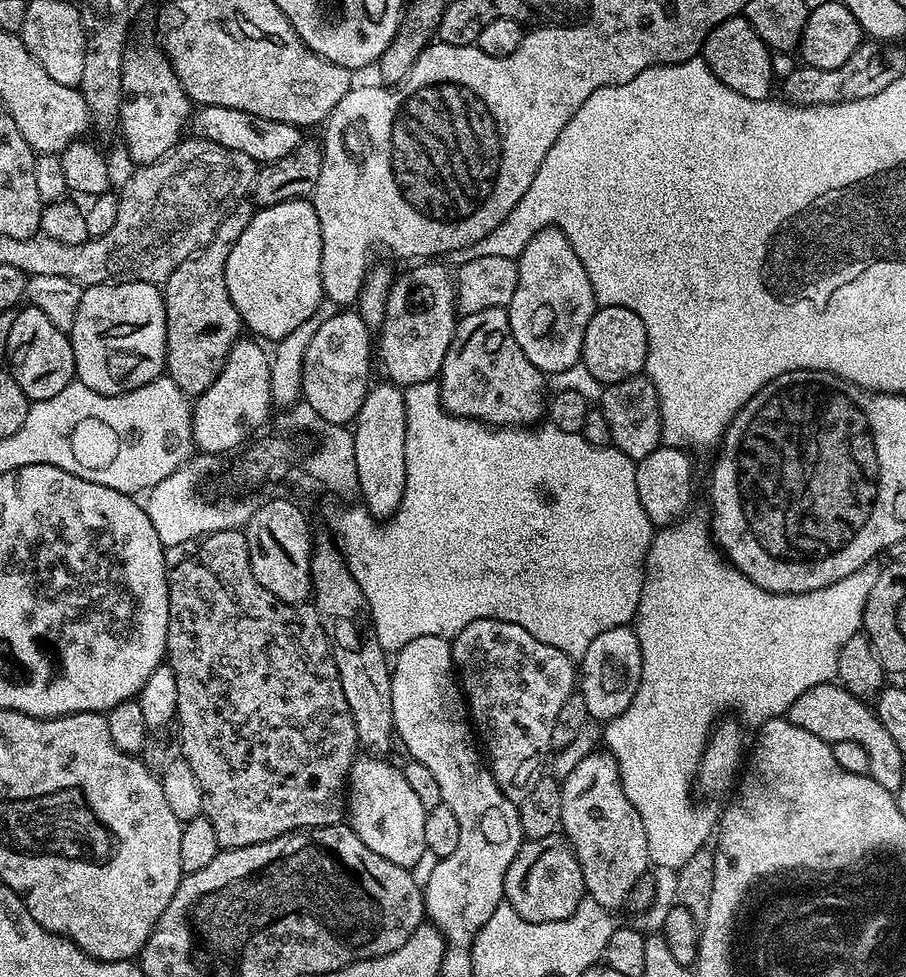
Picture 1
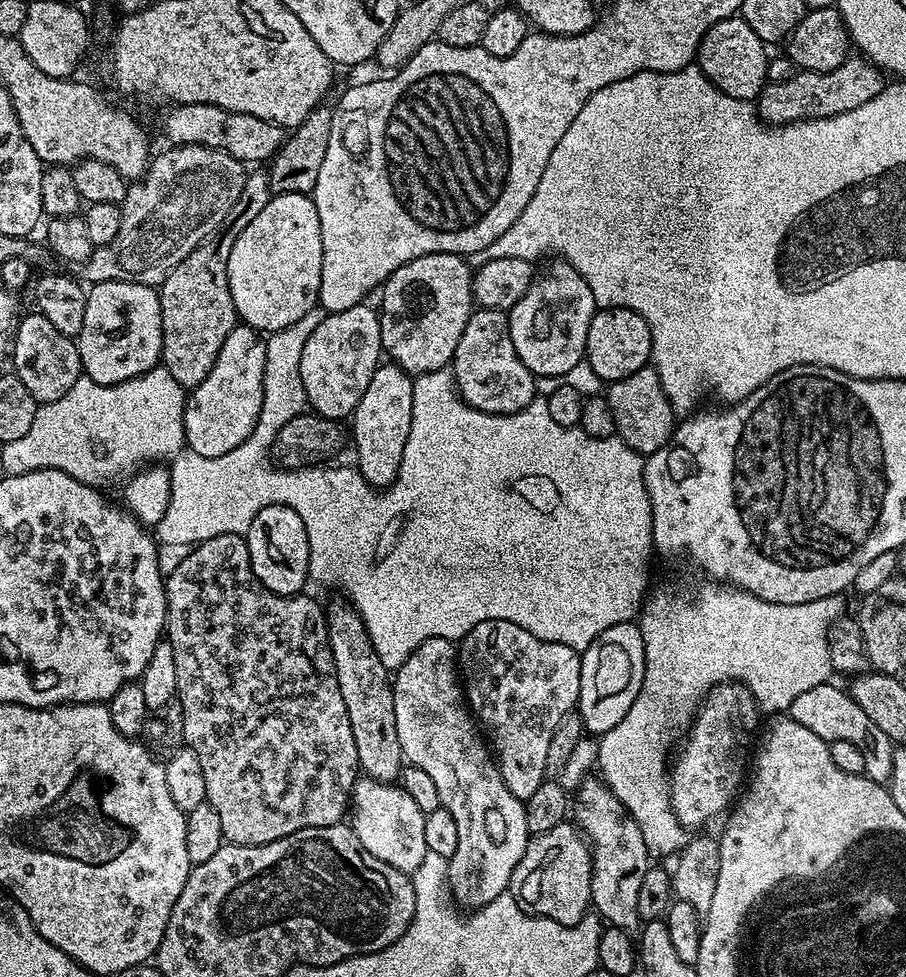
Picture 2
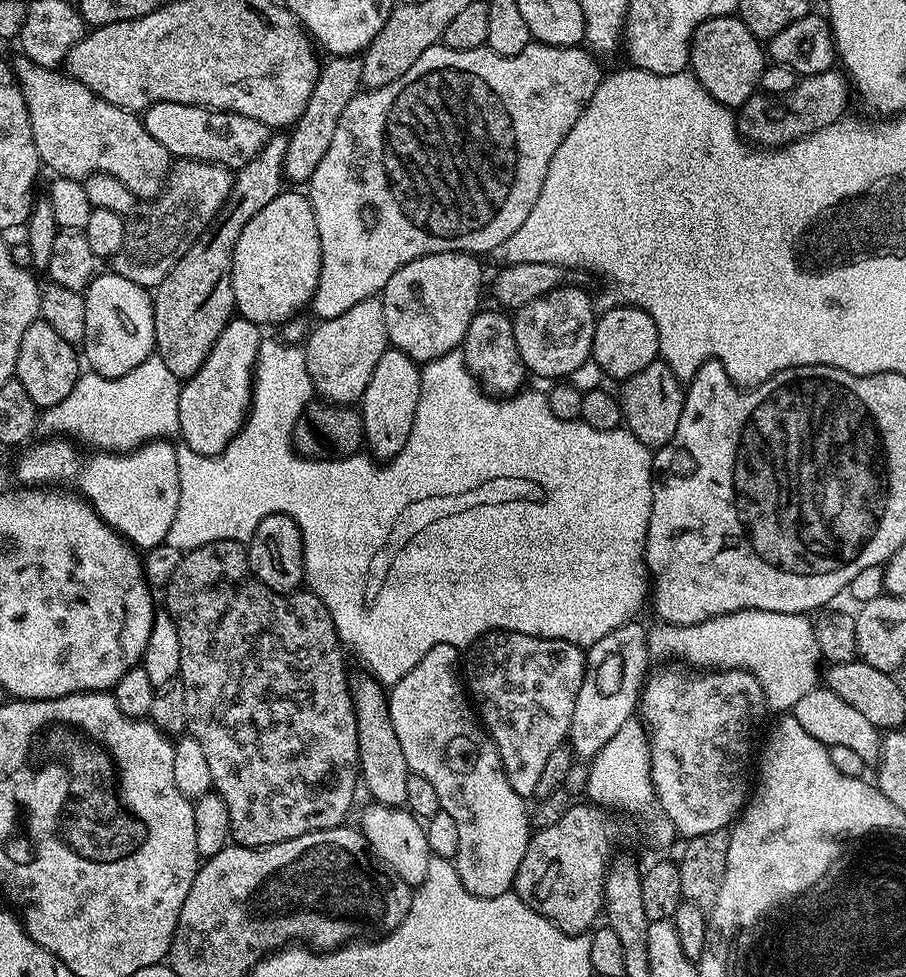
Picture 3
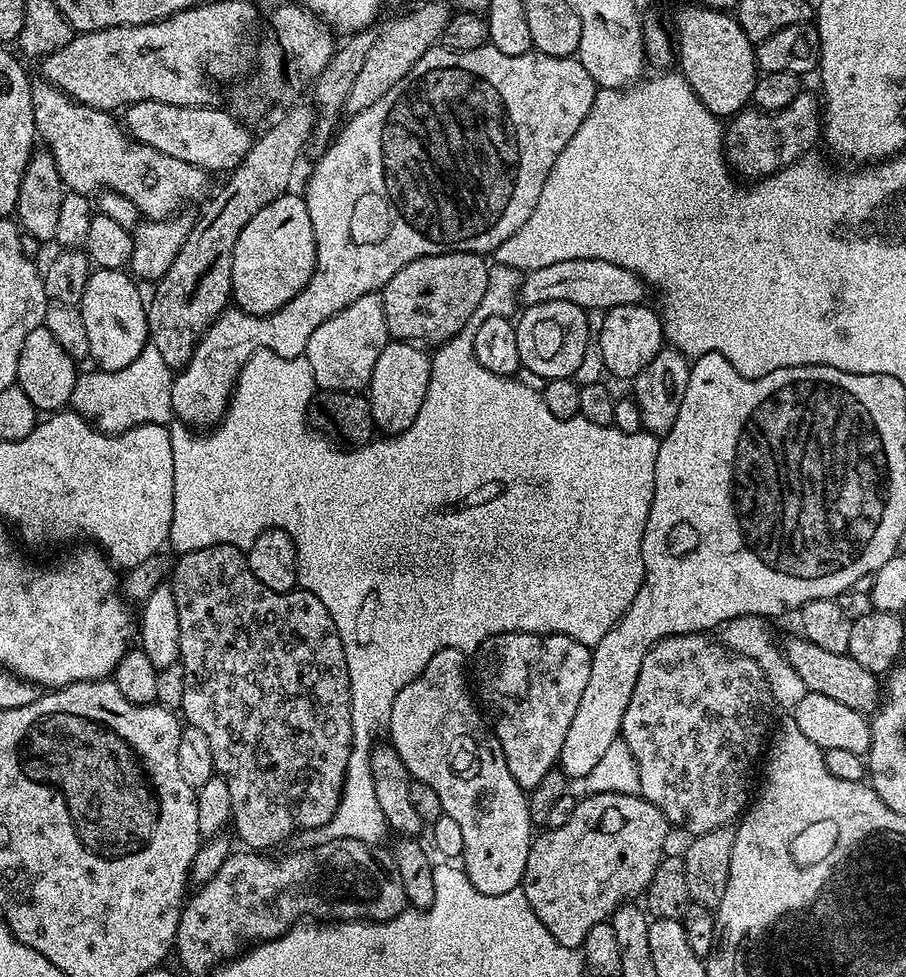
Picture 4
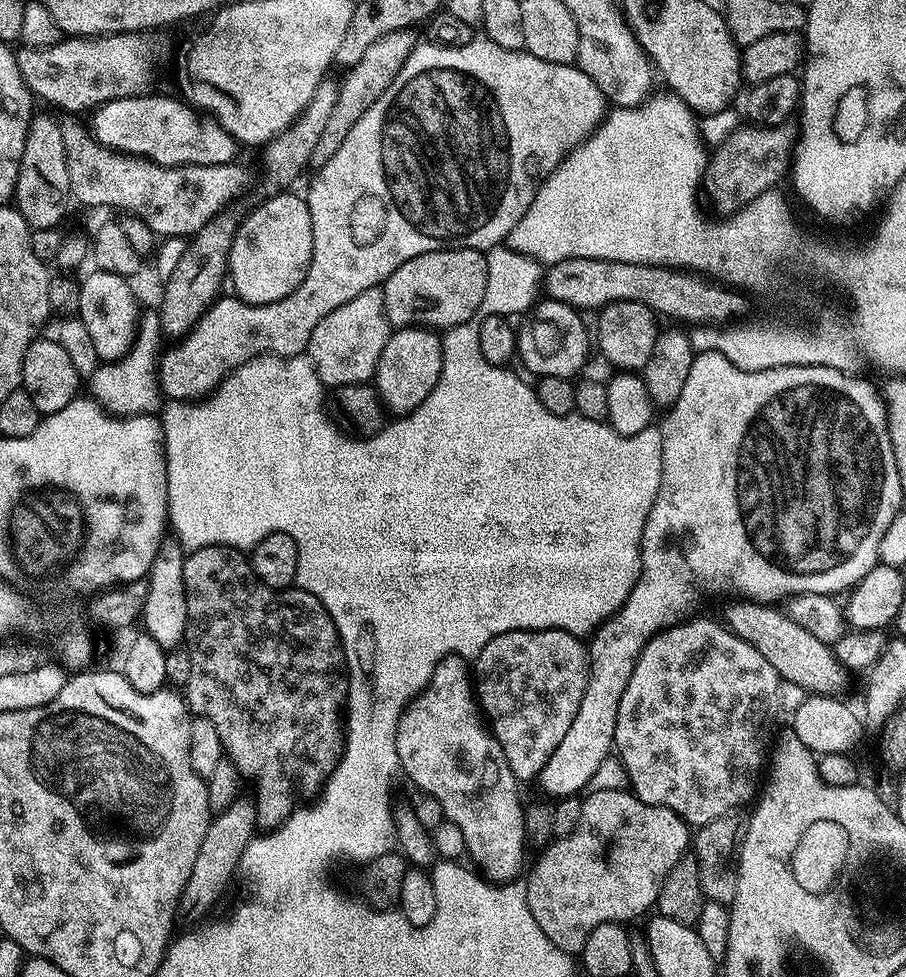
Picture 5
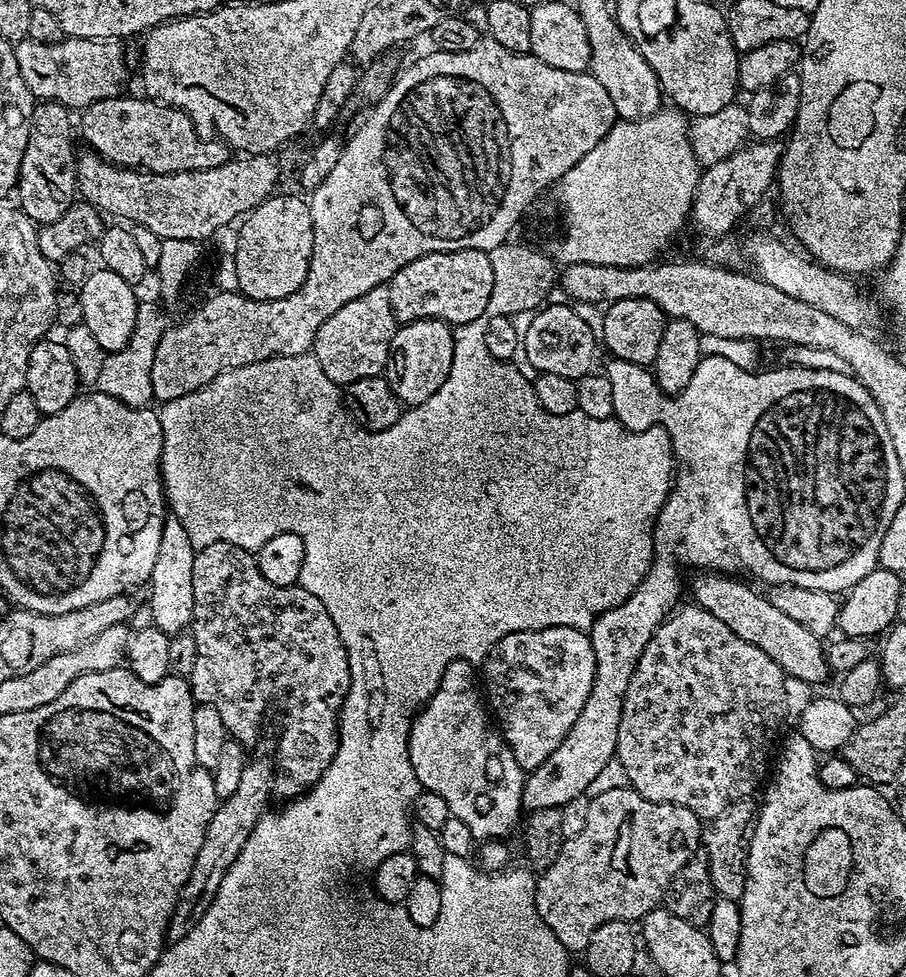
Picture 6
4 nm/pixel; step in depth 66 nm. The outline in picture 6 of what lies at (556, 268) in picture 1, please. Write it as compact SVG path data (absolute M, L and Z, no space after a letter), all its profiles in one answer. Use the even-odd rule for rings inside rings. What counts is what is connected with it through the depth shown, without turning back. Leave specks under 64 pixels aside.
M552 304L541 307L531 317L532 321L522 332L522 356L536 367L537 373L562 374L566 378L577 381L593 371L592 359L596 356L598 340L592 337L588 324L575 312L575 307L564 304Z

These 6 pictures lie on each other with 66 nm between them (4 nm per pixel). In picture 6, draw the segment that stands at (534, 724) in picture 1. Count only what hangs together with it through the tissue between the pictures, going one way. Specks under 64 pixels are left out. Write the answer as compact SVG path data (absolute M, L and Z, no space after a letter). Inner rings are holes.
M550 626L542 630L515 632L506 634L491 648L487 658L482 661L482 692L498 731L520 768L531 770L542 766L542 762L546 762L546 758L558 750L562 738L570 734L570 726L578 722L578 714L582 714L586 698L590 698L595 669L592 638L583 628Z

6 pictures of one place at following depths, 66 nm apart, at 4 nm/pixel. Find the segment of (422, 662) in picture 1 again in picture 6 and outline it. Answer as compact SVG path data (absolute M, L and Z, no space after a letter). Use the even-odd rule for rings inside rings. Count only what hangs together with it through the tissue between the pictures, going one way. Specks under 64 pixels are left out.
M469 660L450 662L432 696L412 717L408 761L421 789L443 798L451 816L466 822L473 841L506 838L516 819L521 819L526 772L518 766L503 736L490 723L478 687L478 672Z

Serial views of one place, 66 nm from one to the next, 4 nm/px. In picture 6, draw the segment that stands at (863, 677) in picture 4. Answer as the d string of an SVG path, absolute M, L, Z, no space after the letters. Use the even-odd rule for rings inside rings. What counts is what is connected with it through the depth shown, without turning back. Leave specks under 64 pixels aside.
M704 570L692 580L692 596L696 607L705 608L718 622L730 626L738 638L750 642L750 646L758 646L762 654L774 658L778 666L784 671L785 677L801 680L804 684L820 684L830 676L828 657L821 637L810 634L806 626L794 622L794 618L786 618L774 602L770 602L767 595L759 596L751 592L746 585L738 580L731 580L728 574L717 574L712 570Z

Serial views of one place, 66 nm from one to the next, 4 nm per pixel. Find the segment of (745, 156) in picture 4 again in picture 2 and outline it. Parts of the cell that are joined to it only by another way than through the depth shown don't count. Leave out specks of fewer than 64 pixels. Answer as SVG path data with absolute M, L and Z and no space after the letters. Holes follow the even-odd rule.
M859 54L849 55L847 60L829 72L797 70L786 82L765 83L758 97L758 115L765 124L793 124L799 120L817 120L846 114L846 110L858 110L862 102L870 102L886 86L886 76L870 60Z

